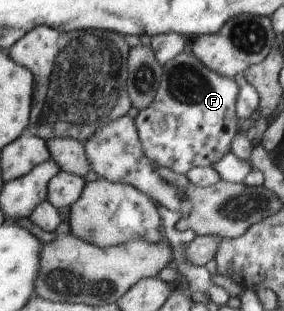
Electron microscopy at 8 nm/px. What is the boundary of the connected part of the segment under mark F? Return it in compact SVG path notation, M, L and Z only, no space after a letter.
M183 52L175 59L168 61L168 63L163 66L163 77L154 102L151 102L147 109L141 110L136 119L133 120L146 158L150 163L153 161L154 163L158 163L159 167L168 167L168 169L172 170L175 174L185 175L187 175L193 168L212 166L214 163L220 162L223 159L223 156L231 152L231 146L235 136L241 133L238 129L239 118L235 113L240 91L241 87L238 85L236 79L230 78L229 76L222 76L211 71L205 64L202 64L198 59L196 59L193 53Z

